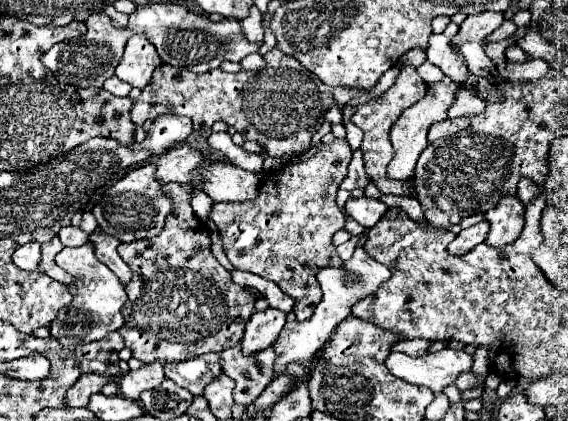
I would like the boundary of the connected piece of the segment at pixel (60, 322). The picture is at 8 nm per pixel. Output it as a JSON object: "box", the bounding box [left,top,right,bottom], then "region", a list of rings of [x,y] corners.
{"box":[50,242,126,346],"region":[[[88,242],[78,248],[64,248],[56,256],[56,264],[66,270],[70,276],[74,276],[74,288],[76,294],[72,302],[58,310],[56,318],[50,322],[50,336],[60,342],[60,346],[76,346],[80,342],[96,342],[102,340],[108,332],[118,330],[124,324],[124,318],[120,314],[122,304],[126,302],[126,292],[122,282],[116,278],[116,274],[98,258],[94,256],[94,244]]]}

